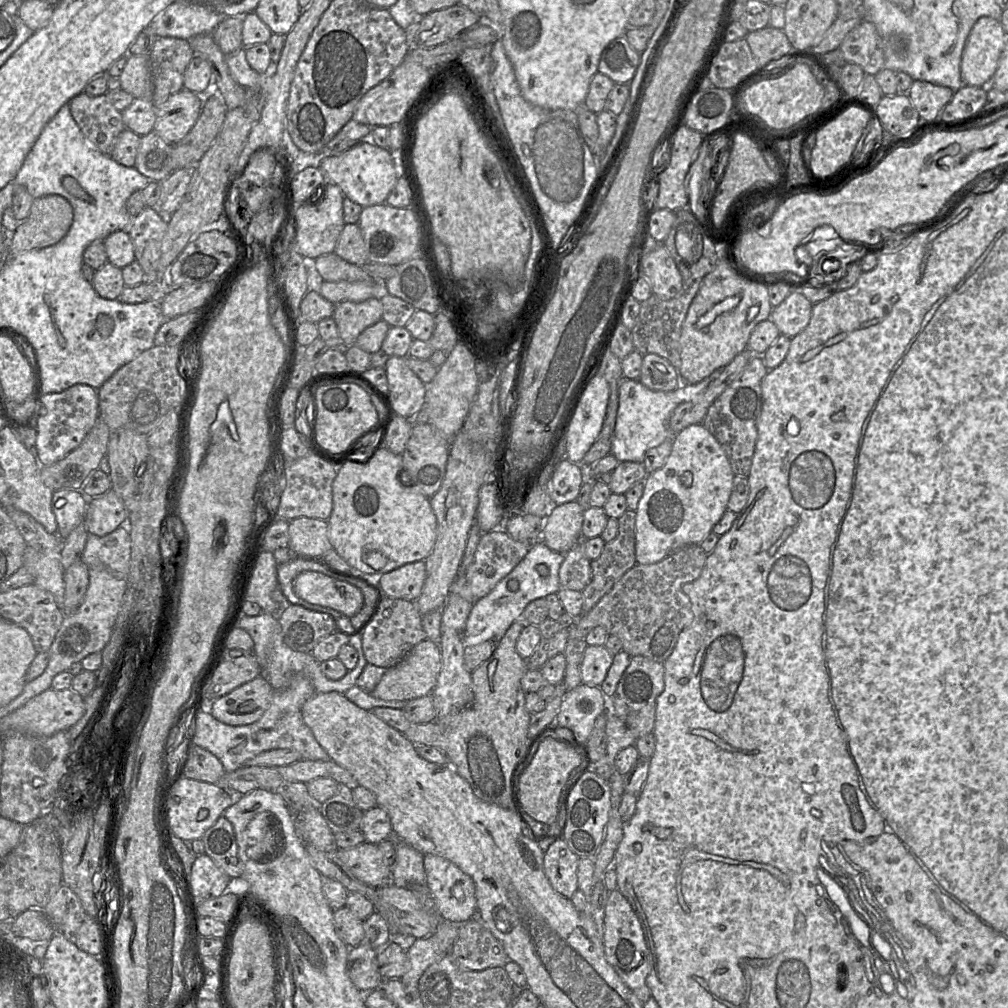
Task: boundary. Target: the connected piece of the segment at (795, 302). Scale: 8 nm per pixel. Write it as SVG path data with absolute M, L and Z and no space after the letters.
M799 292L791 294L772 309L770 320L777 326L781 335L793 338L810 322L813 304Z

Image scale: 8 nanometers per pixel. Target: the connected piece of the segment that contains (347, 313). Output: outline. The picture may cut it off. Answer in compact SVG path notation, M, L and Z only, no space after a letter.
M379 297L363 302L344 301L335 304L333 318L340 340L347 346L353 346L366 328L382 319L382 314L383 306Z

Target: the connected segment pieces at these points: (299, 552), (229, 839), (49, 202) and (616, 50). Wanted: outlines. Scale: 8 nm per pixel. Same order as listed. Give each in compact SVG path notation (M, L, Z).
M299 517L290 521L288 547L294 558L316 560L332 548L328 538L328 522Z
M221 815L215 824L204 832L200 840L204 845L204 853L231 879L242 875L234 829L226 817Z
M60 195L34 199L29 216L15 231L8 251L9 260L18 255L59 243L73 222L73 208Z
M625 36L610 42L602 51L598 72L616 84L629 84L640 64L640 53L635 51Z

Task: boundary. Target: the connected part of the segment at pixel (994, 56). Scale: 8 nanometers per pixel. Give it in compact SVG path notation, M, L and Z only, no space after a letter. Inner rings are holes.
M987 16L976 21L962 53L960 71L963 85L982 87L990 84L1006 38L1000 21Z

